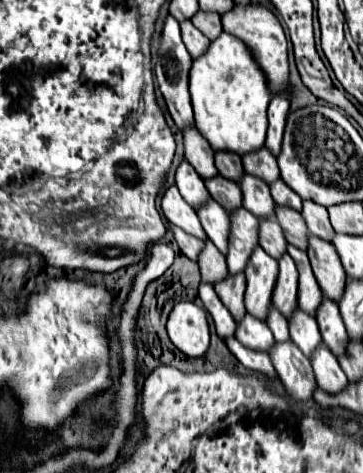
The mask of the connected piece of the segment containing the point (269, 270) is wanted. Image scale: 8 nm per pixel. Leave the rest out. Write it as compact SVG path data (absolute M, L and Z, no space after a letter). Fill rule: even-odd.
M255 246L245 268L245 276L247 276L247 290L245 290L247 312L265 320L273 284L277 280L277 260L269 256L261 246Z

